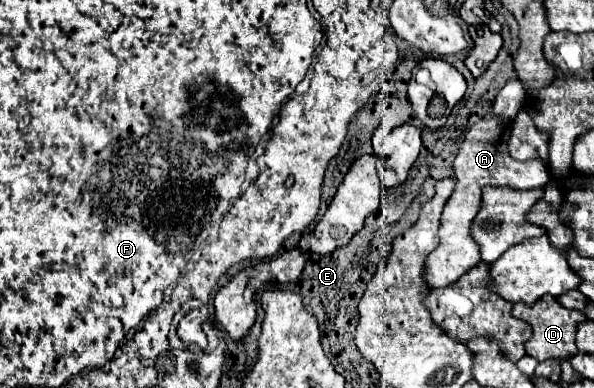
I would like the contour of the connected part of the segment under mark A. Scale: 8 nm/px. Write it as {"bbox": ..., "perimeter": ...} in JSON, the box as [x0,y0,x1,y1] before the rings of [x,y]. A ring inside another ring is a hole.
{"bbox":[425,116,549,288],"perimeter":[[[489,116],[479,120],[465,136],[465,142],[461,144],[461,150],[455,158],[455,178],[457,186],[451,198],[445,204],[443,216],[441,216],[441,228],[439,238],[441,244],[437,250],[433,250],[427,256],[425,262],[425,280],[429,288],[441,288],[447,284],[457,282],[471,266],[479,264],[479,246],[475,246],[475,240],[471,238],[471,222],[475,220],[475,214],[479,212],[481,202],[481,190],[483,186],[511,186],[519,190],[529,188],[543,188],[549,182],[549,170],[539,162],[539,158],[533,160],[513,160],[511,154],[507,154],[507,138],[511,136],[511,124],[499,116]]]}

